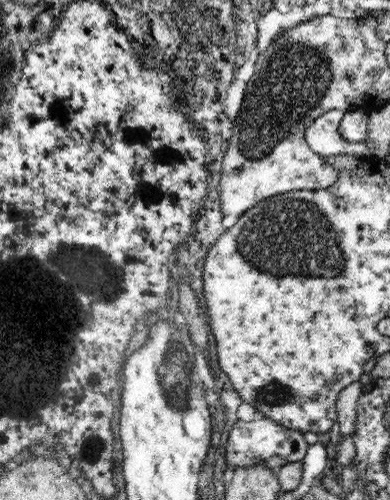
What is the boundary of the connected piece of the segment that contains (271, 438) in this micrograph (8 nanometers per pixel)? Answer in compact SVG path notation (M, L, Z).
M257 415L249 422L238 419L232 423L226 446L226 465L233 464L249 469L259 462L265 462L277 473L288 463L302 461L310 446L305 440L304 432L287 429L265 415Z

